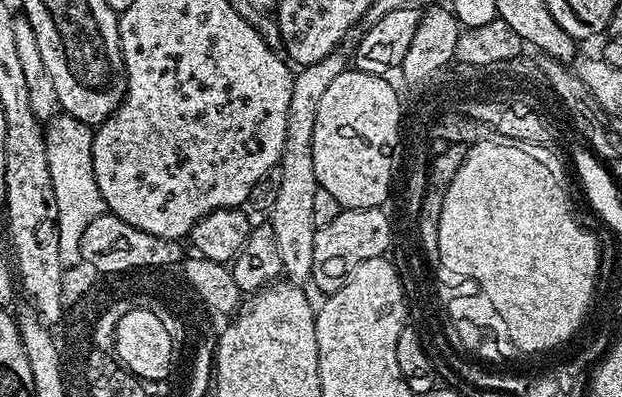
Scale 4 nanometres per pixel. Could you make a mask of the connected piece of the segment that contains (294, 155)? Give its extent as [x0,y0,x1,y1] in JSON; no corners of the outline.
[269,50,349,283]

